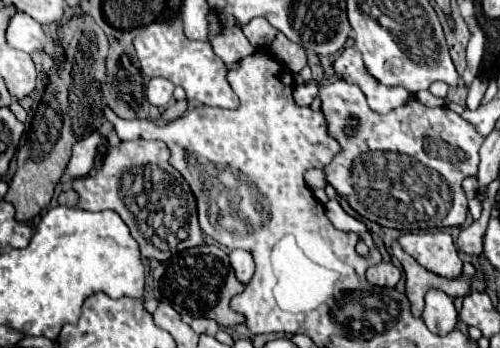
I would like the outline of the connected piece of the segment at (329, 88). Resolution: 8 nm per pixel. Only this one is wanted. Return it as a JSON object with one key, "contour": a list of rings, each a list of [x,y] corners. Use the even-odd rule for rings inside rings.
{"contour":[[[342,80],[321,87],[319,89],[319,97],[321,97],[321,101],[323,101],[323,111],[325,111],[327,121],[329,121],[329,131],[331,131],[331,135],[335,135],[335,137],[339,139],[339,143],[341,143],[341,147],[343,147],[343,151],[325,167],[327,181],[337,189],[337,193],[339,193],[343,199],[347,199],[347,203],[349,203],[361,217],[365,217],[365,219],[369,219],[369,221],[375,221],[375,223],[379,223],[379,225],[383,225],[383,227],[393,227],[393,229],[401,229],[401,231],[403,231],[403,229],[405,229],[405,231],[421,231],[421,229],[427,229],[427,227],[429,227],[429,229],[441,229],[441,227],[463,227],[463,225],[465,225],[465,221],[467,221],[467,211],[469,211],[469,199],[467,199],[467,193],[465,193],[465,189],[463,189],[463,181],[465,181],[467,177],[477,177],[479,147],[481,147],[481,143],[483,143],[483,137],[477,133],[477,129],[473,127],[473,123],[465,121],[459,113],[451,111],[449,107],[435,107],[435,109],[425,107],[425,105],[419,103],[415,97],[409,99],[407,103],[403,103],[401,107],[391,109],[389,113],[377,113],[377,111],[373,111],[373,109],[365,103],[365,97],[361,95],[359,87],[353,87],[353,85],[349,85],[349,83]],[[345,115],[347,115],[349,125],[353,127],[353,135],[347,135],[347,137],[345,137]],[[355,159],[361,161],[361,163],[357,165],[357,185],[353,183],[353,181],[355,181],[355,175],[353,175],[353,171],[355,171]]]}

